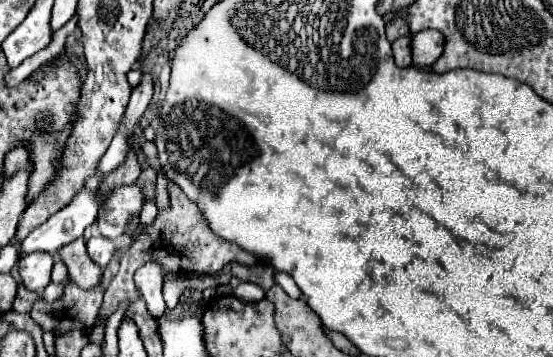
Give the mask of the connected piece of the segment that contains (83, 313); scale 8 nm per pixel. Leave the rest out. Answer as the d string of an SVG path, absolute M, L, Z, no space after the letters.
M70 282L56 302L46 304L38 300L34 304L34 320L42 322L42 326L56 336L68 332L72 320L80 320L82 326L92 328L102 306L102 294L104 288L100 288L100 292L84 292Z

